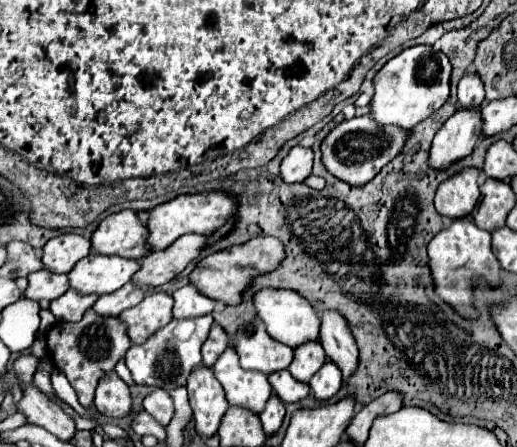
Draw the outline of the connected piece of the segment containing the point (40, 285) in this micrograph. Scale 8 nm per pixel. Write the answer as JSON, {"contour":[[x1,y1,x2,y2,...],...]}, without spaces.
{"contour":[[40,269,28,275,28,289,24,291,24,297,32,301,54,301,62,293,68,291,68,277,50,273,48,269]]}

